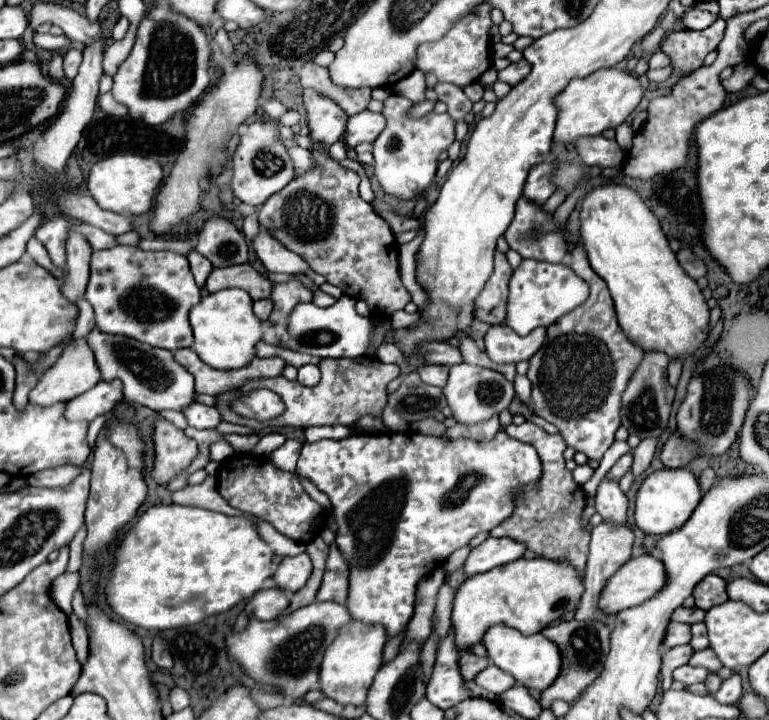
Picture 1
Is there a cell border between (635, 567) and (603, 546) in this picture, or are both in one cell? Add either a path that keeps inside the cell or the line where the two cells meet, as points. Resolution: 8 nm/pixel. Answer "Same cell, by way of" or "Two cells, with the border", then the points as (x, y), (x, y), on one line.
Two cells, with the border (611, 617), (600, 610), (600, 594), (608, 580), (631, 557)

